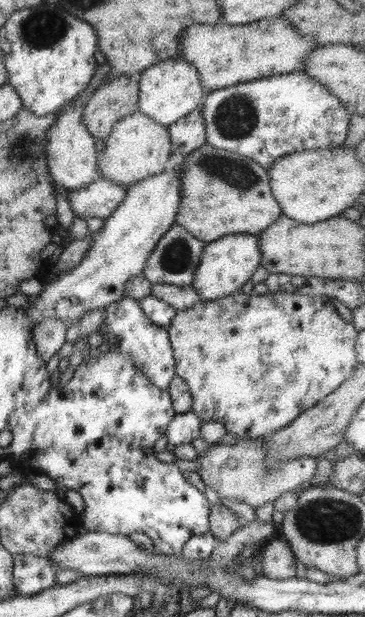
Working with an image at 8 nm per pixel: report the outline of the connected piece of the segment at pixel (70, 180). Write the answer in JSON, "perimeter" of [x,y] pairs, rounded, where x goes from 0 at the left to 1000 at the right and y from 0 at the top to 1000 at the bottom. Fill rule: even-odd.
{"perimeter":[[[299,105],[271,107],[266,117],[249,126],[241,139],[219,156],[134,204],[126,212],[123,248],[126,263],[140,290],[156,303],[175,303],[186,310],[222,306],[249,300],[274,288],[268,279],[268,245],[260,240],[260,224],[225,194],[233,169],[244,164],[252,151],[290,131],[304,109]]]}

